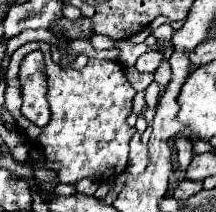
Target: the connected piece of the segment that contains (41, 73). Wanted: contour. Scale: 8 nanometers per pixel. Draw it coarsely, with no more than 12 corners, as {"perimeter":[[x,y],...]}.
{"perimeter":[[43,51],[19,67],[21,113],[45,127],[47,75]]}

